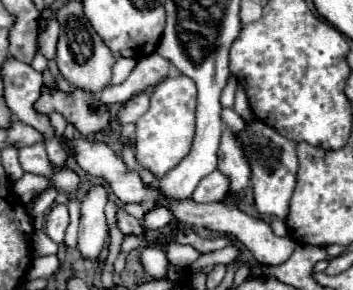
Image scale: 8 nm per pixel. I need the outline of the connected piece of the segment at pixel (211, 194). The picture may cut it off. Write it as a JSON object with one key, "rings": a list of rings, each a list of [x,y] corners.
{"rings":[[[214,170],[212,174],[208,174],[206,178],[200,180],[192,198],[196,198],[196,202],[204,202],[204,204],[218,202],[226,196],[228,190],[230,190],[230,178],[224,176],[220,170]]]}

